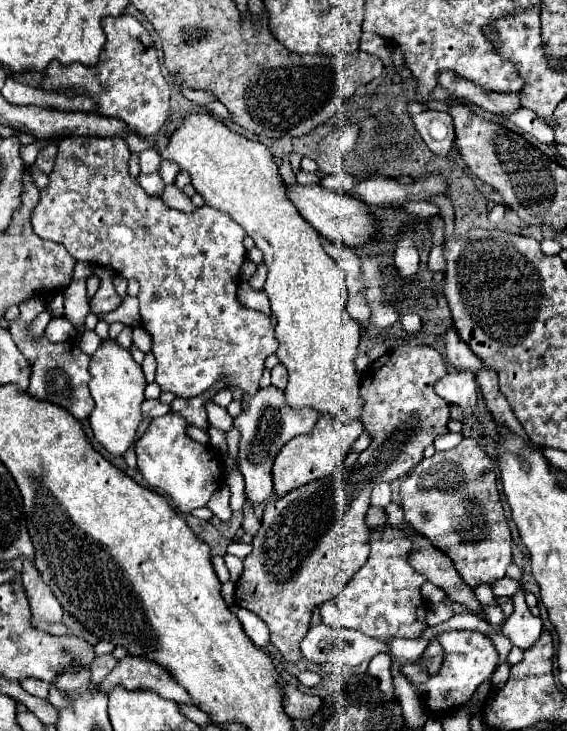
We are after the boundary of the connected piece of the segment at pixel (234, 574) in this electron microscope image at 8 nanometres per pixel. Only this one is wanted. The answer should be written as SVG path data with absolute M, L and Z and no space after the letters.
M225 556L225 564L227 564L229 572L231 572L231 580L237 582L239 576L241 576L241 570L243 570L243 560L237 558L237 556Z

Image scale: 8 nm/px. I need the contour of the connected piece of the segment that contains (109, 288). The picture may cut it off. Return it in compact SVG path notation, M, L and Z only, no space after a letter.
M96 267L94 270L94 275L100 278L101 284L97 294L89 300L89 306L91 306L91 312L97 316L107 314L121 304L117 292L113 288L113 274L107 273L112 273L112 271L104 267Z

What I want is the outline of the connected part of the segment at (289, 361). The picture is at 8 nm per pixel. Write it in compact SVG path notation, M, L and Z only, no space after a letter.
M191 114L183 118L181 126L173 132L169 140L169 146L161 154L167 160L175 160L181 170L189 172L191 182L195 190L203 196L205 204L211 208L219 208L221 212L229 212L231 220L235 220L263 252L265 266L269 268L263 290L267 292L271 310L277 318L277 358L289 374L289 384L285 390L287 404L291 408L313 408L319 414L329 414L342 423L359 420L363 398L359 392L359 378L353 366L353 356L357 354L361 330L347 312L347 288L343 280L343 270L331 256L325 254L319 232L307 220L303 220L293 202L289 202L271 152L261 142L253 142L241 134L231 132L209 114Z

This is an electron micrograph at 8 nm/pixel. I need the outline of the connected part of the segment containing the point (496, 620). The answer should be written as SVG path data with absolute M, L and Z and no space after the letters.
M485 606L485 616L491 624L503 624L503 620L507 618L501 606Z

